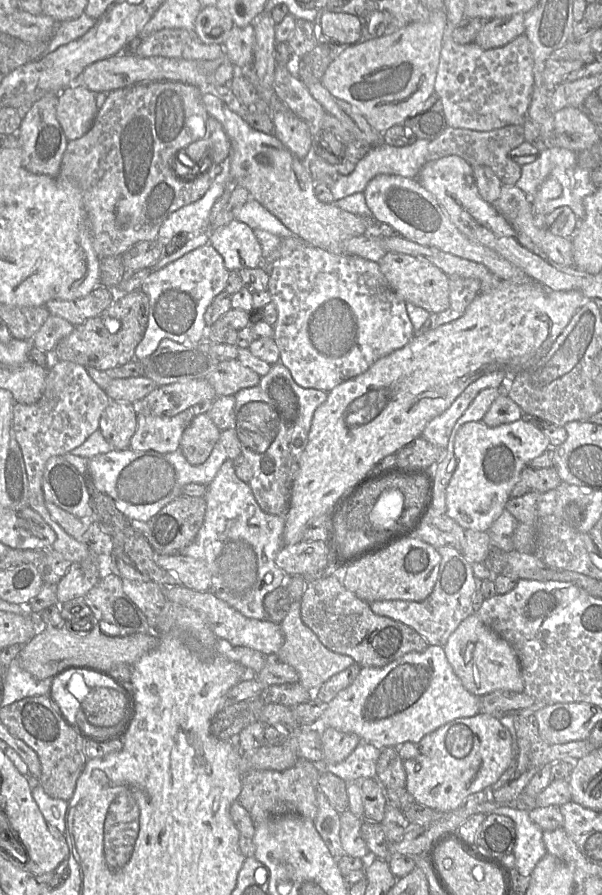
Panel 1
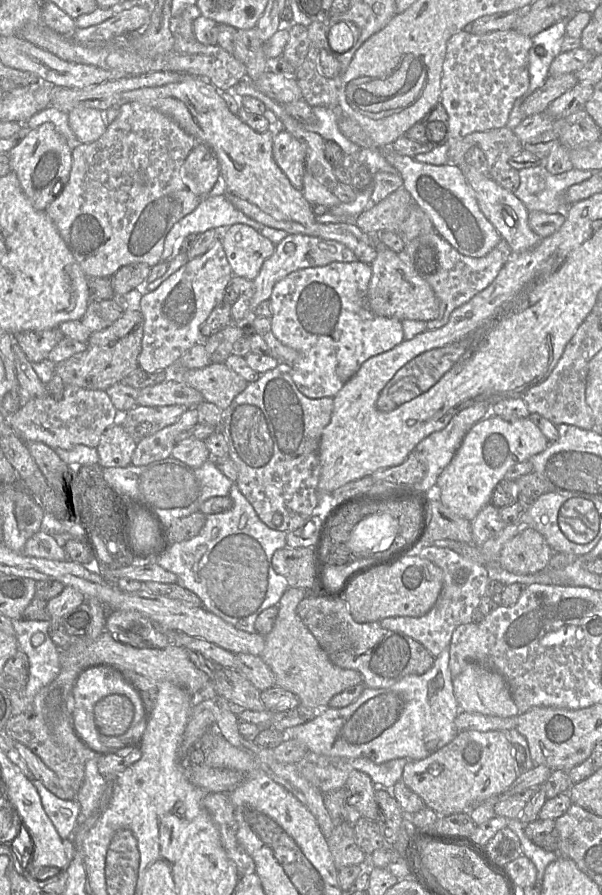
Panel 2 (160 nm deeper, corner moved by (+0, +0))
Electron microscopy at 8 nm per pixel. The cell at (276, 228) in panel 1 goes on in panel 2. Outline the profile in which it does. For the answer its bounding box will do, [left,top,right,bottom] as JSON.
[158,194,264,263]

